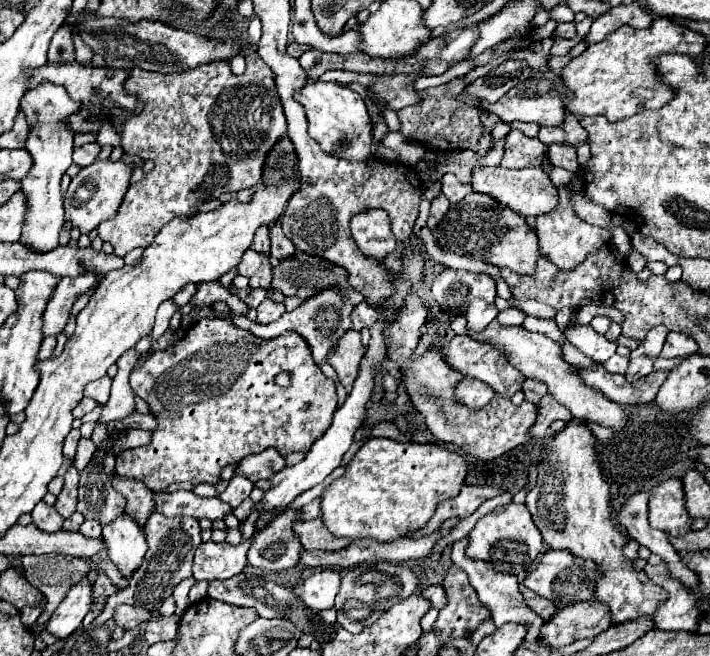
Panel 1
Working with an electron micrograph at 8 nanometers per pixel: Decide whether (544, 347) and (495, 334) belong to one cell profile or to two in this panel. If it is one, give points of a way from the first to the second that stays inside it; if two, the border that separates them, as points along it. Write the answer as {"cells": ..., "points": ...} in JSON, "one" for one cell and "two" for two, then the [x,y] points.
{"cells":"one","points":[[540,356]]}

